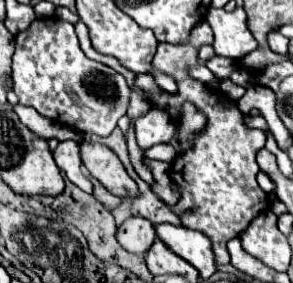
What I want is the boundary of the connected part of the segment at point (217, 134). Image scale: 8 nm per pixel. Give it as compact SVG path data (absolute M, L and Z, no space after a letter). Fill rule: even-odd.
M206 21L198 23L190 35L190 41L184 45L172 45L172 43L160 43L158 51L154 55L154 69L162 71L166 75L172 75L178 91L166 93L164 89L158 89L158 83L154 81L152 73L136 75L136 87L146 95L152 107L166 109L166 113L172 119L180 119L182 105L194 103L200 113L206 115L206 127L194 135L194 143L190 149L186 149L182 155L178 155L170 169L170 179L178 185L180 201L174 205L174 211L180 215L182 225L194 231L204 233L212 241L212 251L216 265L228 263L230 255L226 251L226 241L232 237L238 237L248 223L268 207L268 197L260 189L256 181L256 153L264 147L266 135L260 129L250 129L244 123L242 111L232 105L224 105L222 101L228 101L222 91L208 91L204 83L190 77L188 69L198 65L198 51L202 45L210 45L214 41L210 25Z

